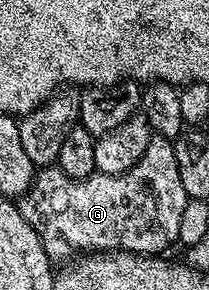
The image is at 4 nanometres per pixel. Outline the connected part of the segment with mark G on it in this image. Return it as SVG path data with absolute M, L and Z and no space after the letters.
M154 135L135 166L120 175L104 175L96 171L87 181L77 181L56 167L39 168L34 174L34 182L24 196L17 198L16 204L20 215L32 223L32 231L40 235L40 243L44 243L44 251L51 262L66 263L79 251L165 254L165 249L170 244L173 246L180 235L180 218L187 200L180 167L176 167L174 141Z

